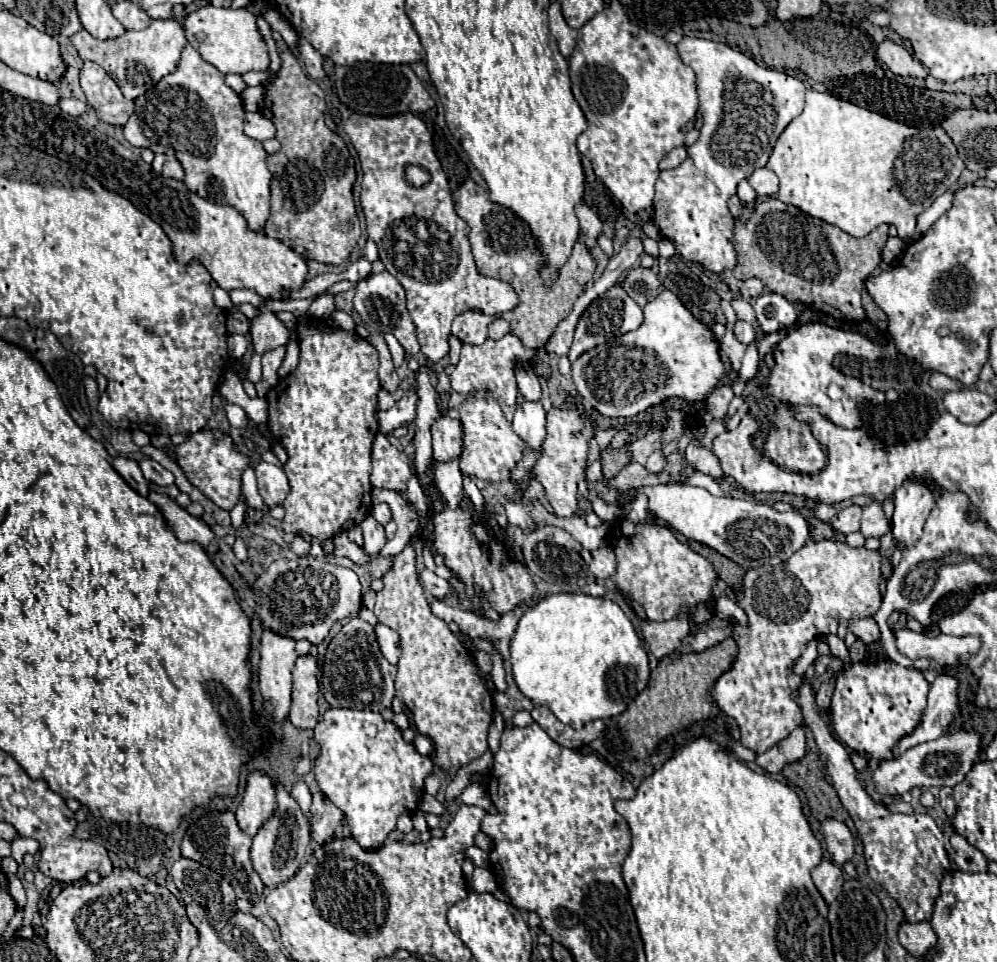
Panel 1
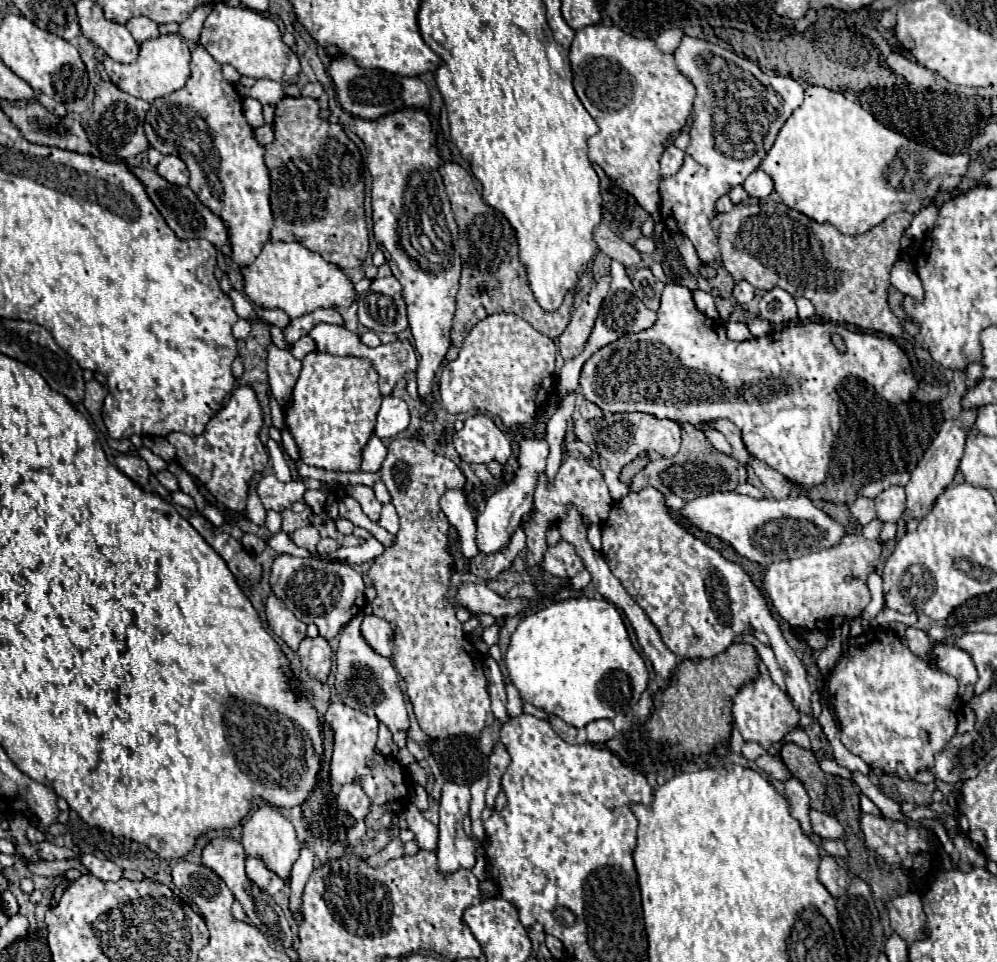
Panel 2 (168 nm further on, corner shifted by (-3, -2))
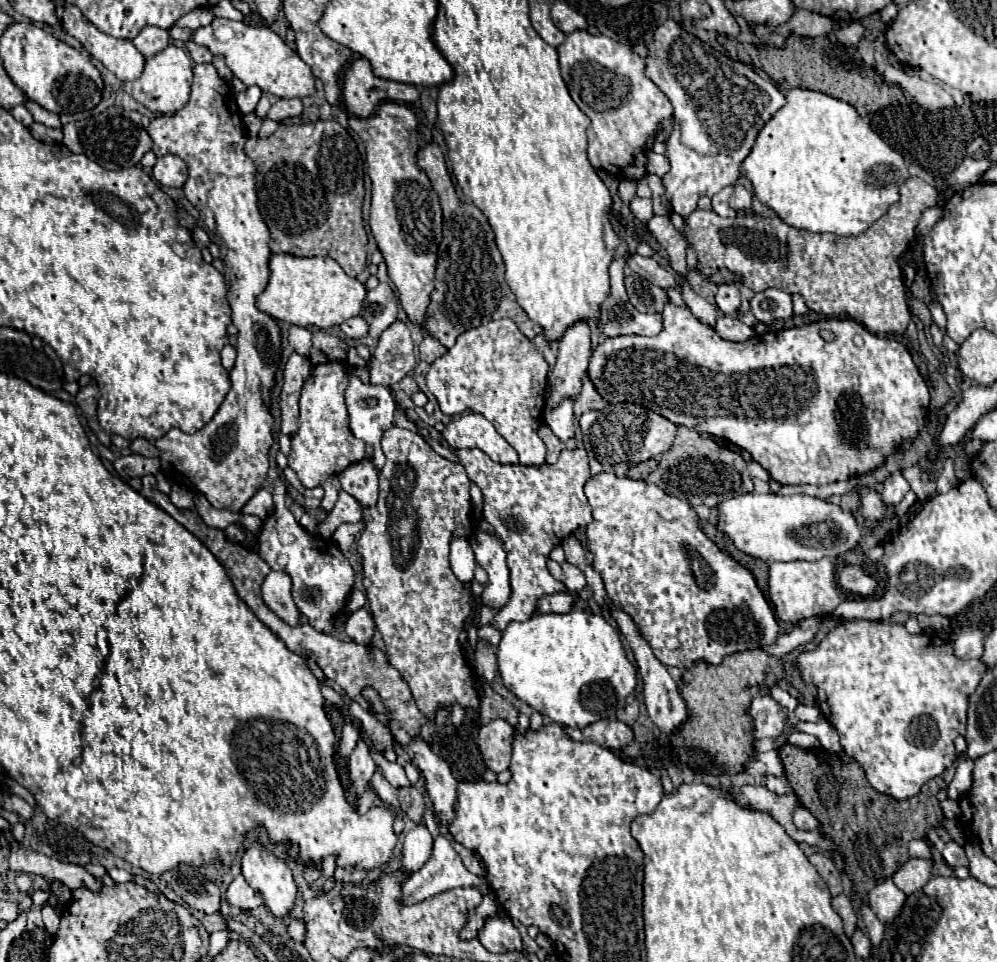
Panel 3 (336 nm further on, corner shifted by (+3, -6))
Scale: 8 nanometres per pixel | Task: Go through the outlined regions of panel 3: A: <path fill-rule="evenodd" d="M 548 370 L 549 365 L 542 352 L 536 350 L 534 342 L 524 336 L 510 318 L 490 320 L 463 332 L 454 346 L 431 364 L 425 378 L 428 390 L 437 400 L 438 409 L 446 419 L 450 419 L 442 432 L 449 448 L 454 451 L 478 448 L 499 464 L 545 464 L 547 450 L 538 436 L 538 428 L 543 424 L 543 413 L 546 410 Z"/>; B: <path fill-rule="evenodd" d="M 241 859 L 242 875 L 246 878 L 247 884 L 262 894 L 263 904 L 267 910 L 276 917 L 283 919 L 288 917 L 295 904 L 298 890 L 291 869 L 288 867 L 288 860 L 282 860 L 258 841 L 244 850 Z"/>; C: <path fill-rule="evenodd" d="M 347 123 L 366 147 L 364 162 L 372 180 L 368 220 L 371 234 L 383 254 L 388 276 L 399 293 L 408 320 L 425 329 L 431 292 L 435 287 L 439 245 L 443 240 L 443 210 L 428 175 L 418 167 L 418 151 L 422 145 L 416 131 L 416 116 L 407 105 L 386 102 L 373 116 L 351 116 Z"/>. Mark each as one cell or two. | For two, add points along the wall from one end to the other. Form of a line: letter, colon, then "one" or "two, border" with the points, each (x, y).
A: two, border (450, 419), (467, 411), (481, 413), (493, 425), (495, 431), (515, 451), (519, 462)
B: one
C: one

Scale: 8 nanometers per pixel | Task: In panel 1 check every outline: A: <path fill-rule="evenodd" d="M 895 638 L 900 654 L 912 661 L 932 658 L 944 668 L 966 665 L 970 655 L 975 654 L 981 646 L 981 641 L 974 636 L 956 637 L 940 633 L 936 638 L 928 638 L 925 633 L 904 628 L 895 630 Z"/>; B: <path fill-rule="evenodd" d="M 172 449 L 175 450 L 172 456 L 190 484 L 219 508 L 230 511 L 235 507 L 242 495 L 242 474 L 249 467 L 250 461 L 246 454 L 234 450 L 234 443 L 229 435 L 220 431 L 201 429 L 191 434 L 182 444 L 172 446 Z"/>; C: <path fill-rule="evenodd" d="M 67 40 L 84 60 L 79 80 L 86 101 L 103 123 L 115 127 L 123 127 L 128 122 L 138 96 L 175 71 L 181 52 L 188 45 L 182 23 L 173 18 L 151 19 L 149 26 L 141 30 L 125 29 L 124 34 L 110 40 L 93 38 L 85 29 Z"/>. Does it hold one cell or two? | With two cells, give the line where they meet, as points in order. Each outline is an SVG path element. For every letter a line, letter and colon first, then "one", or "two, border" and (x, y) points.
A: one
B: one
C: two, border (84, 61), (94, 61), (112, 77), (120, 91), (126, 97), (133, 100)

